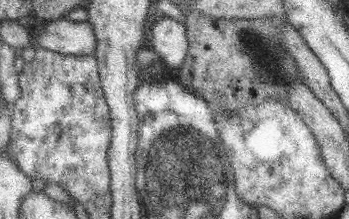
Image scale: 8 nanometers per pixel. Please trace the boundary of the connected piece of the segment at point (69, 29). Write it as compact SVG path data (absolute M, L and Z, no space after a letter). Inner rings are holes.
M60 19L43 26L38 36L38 43L65 55L97 56L99 35L95 25L88 21Z

